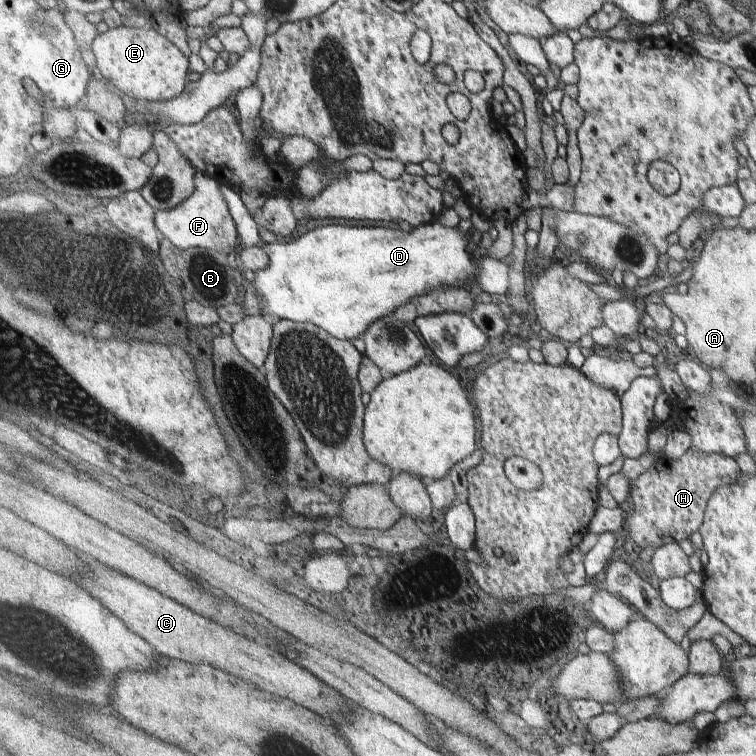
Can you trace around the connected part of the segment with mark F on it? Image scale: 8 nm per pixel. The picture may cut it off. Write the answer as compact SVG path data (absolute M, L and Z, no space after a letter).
M196 172L196 190L183 204L168 211L156 211L155 224L161 237L168 238L181 250L203 248L220 253L230 253L237 246L237 226L227 208L219 187L223 186L213 176Z

